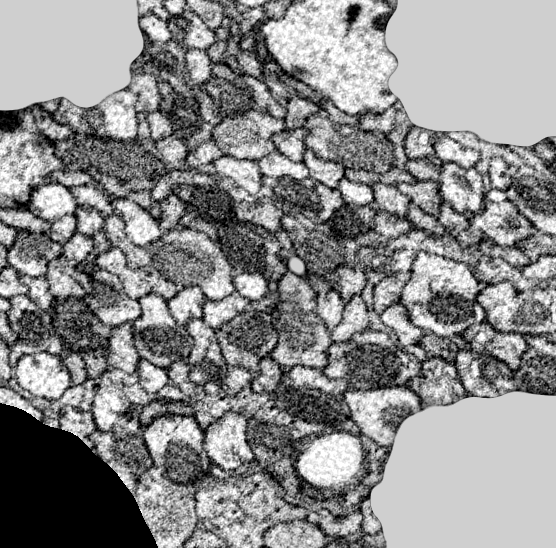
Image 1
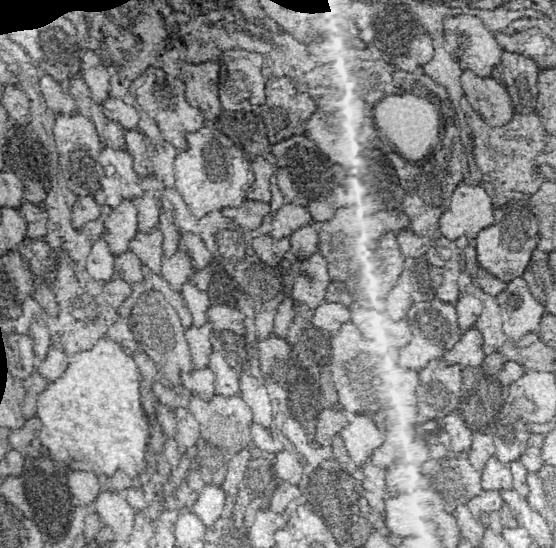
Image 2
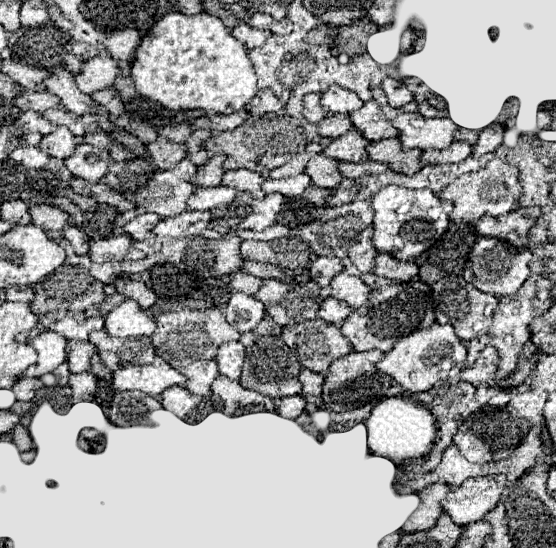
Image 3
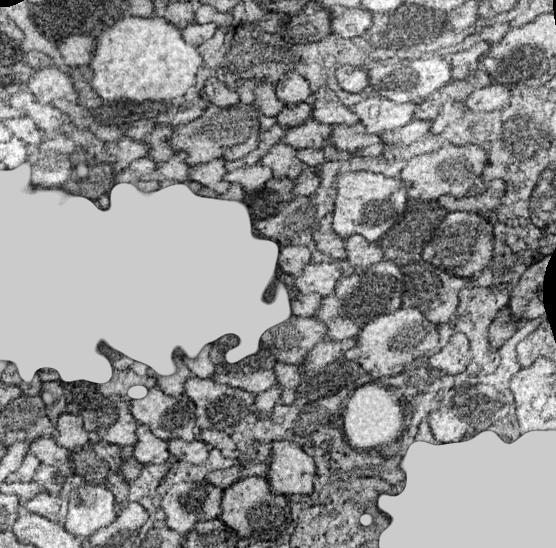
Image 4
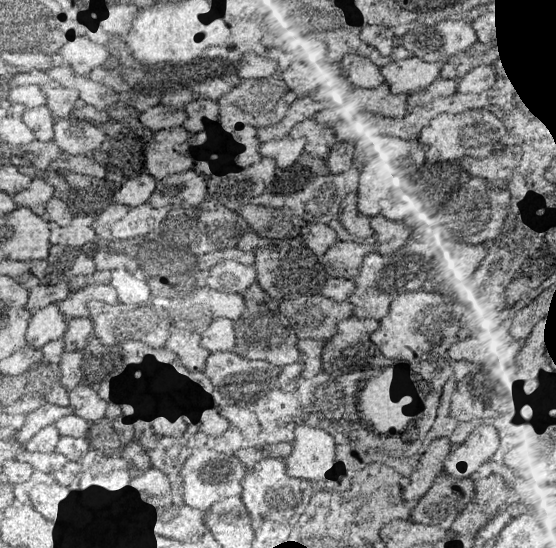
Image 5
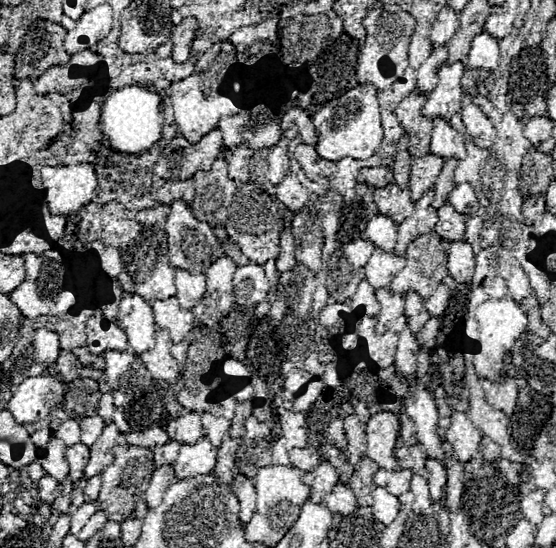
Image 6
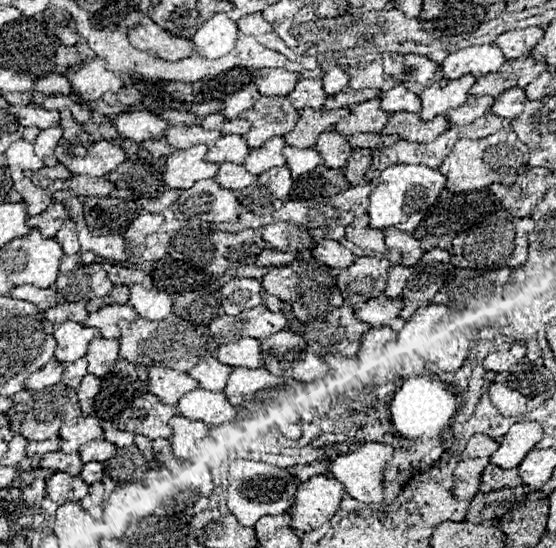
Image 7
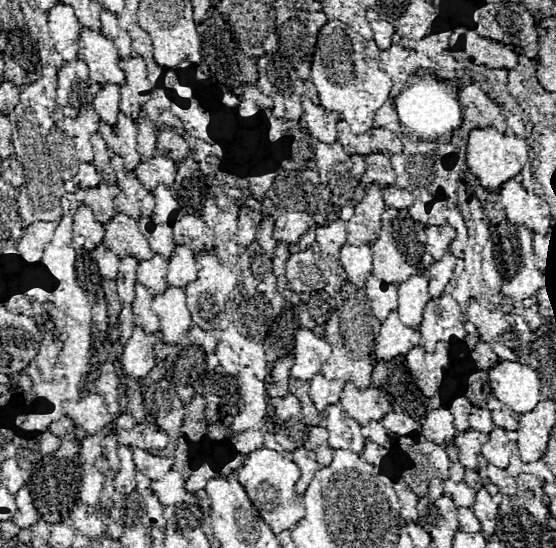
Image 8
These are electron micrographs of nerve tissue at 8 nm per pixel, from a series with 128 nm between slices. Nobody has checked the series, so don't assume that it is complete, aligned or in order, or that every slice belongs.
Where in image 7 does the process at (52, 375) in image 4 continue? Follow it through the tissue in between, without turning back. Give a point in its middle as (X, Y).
(103, 355)

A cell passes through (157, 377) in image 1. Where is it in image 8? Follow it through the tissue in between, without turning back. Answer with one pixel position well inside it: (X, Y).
(438, 275)

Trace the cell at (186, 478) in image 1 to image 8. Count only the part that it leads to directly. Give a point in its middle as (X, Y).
(525, 207)

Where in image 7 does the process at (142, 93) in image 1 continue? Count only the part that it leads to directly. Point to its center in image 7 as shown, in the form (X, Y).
(50, 221)

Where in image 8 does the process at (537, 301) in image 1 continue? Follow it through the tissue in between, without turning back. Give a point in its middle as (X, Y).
(165, 13)

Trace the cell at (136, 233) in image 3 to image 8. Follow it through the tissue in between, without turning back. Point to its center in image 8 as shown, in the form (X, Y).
(206, 339)

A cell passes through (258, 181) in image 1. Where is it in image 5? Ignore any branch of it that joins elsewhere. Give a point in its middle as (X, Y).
(188, 188)

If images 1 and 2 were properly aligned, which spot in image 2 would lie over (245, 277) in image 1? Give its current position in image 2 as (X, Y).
(337, 338)

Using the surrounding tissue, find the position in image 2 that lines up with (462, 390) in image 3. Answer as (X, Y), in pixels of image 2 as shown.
(357, 64)

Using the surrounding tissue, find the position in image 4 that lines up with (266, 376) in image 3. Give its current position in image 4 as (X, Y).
(228, 373)

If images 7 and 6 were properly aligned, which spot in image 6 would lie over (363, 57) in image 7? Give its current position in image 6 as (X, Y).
(490, 159)

